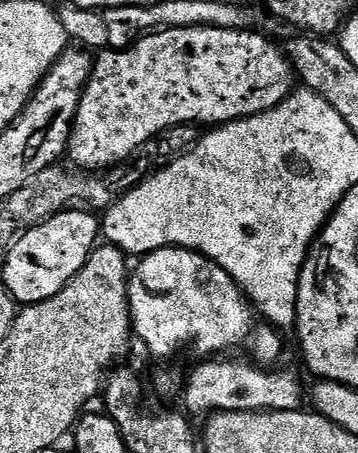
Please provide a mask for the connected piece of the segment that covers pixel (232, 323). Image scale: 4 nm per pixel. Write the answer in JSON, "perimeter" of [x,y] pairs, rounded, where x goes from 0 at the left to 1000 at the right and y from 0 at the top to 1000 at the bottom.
{"perimeter":[[[461,543],[455,552],[427,552],[394,572],[385,598],[372,598],[363,634],[363,693],[369,728],[397,744],[397,755],[441,790],[475,795],[483,781],[506,777],[517,764],[542,762],[542,773],[564,786],[620,786],[651,764],[676,764],[698,746],[709,720],[712,687],[654,611],[615,592],[589,570],[575,570],[539,547]]]}

